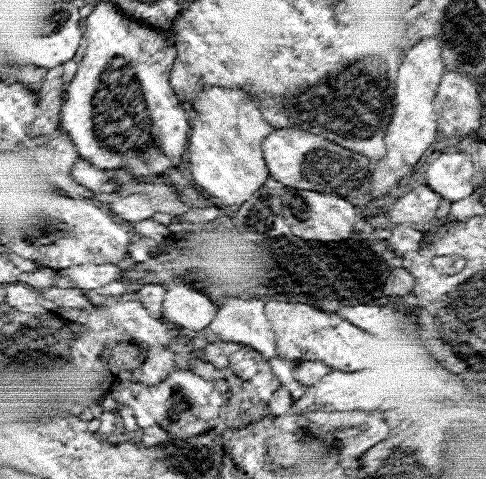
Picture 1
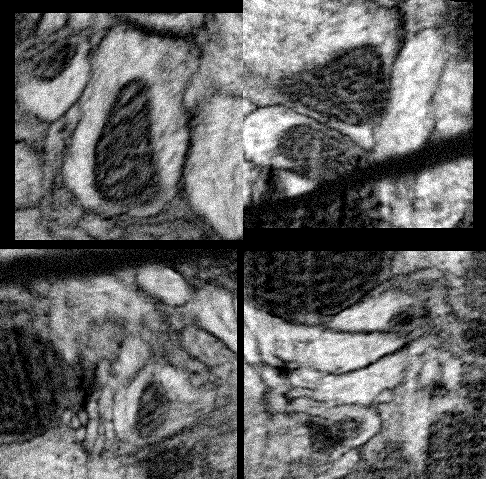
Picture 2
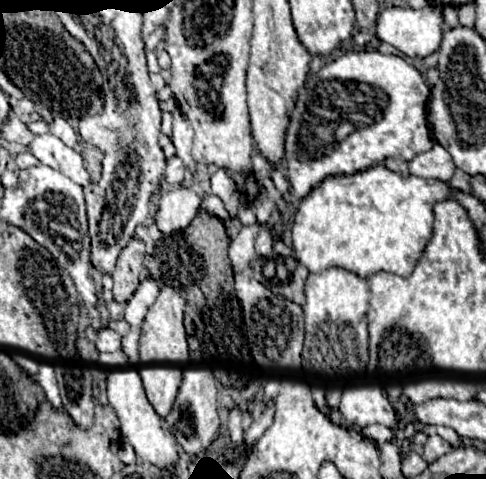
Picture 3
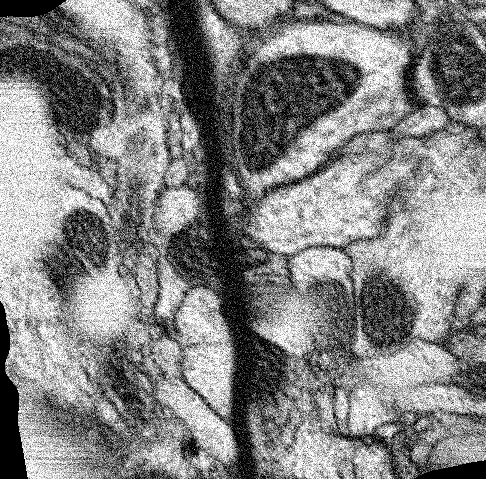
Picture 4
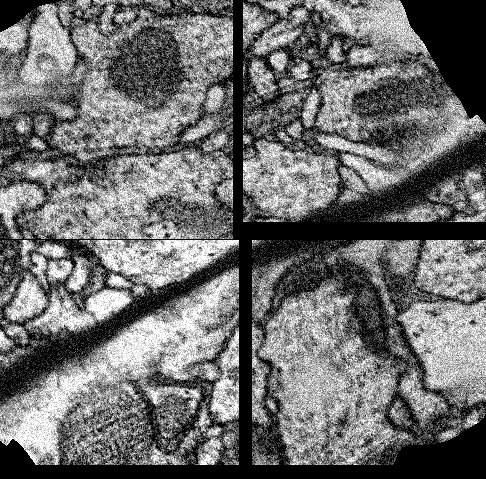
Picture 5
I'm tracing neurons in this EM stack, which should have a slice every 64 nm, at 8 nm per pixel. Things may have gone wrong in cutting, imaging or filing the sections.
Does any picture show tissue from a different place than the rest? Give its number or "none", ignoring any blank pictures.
5

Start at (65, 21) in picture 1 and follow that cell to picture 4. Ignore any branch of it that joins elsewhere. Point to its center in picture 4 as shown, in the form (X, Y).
(378, 4)

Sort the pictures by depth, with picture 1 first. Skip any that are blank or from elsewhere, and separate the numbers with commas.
1, 2, 4, 3

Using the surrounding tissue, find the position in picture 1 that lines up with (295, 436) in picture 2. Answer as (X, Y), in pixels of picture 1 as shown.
(289, 443)

